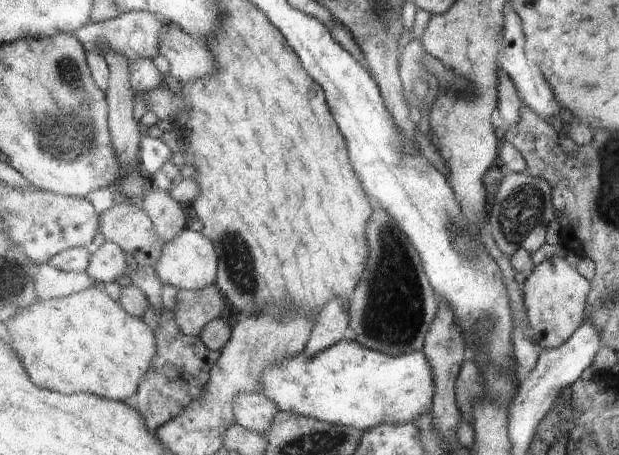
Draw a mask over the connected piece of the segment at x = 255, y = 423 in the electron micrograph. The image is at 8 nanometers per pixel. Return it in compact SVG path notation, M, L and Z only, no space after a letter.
M256 392L238 394L233 411L240 426L260 434L273 425L279 412L274 400Z

